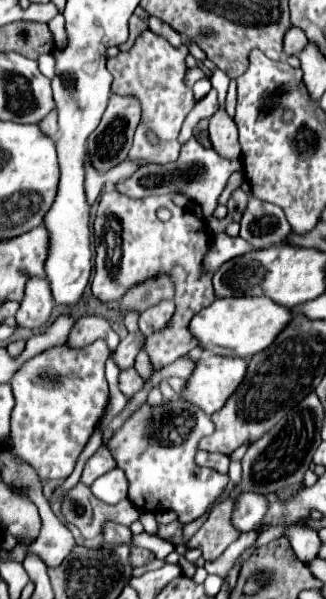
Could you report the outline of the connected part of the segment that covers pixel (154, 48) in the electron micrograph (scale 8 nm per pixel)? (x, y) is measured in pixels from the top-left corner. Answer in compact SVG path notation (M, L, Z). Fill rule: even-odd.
M144 32L138 36L136 44L128 52L120 52L116 58L108 58L108 72L114 76L112 92L116 94L132 94L142 104L142 122L134 136L134 146L128 154L132 160L148 158L154 164L168 164L178 160L180 156L180 142L176 140L180 134L180 128L194 108L194 92L184 84L184 72L186 64L184 58L188 54L188 44L182 44L180 48L170 46L164 38L156 36L154 32ZM154 130L160 138L158 146L152 146L144 140L144 132Z

